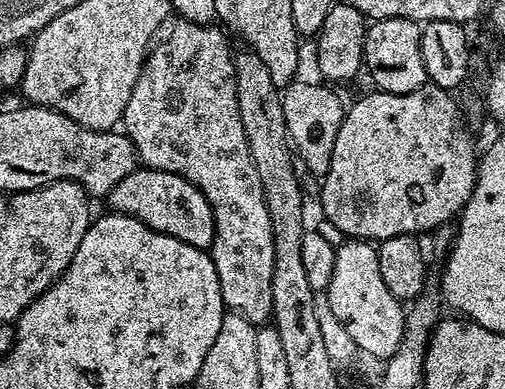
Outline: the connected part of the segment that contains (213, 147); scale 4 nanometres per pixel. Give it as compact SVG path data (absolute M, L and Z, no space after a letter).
M182 19L176 23L173 29L170 27L164 33L165 40L158 39L145 57L141 77L139 82L135 82L131 102L127 102L123 131L144 167L187 178L187 182L194 184L203 198L211 202L211 214L215 218L211 255L215 262L215 274L219 274L219 290L225 307L229 312L247 318L247 322L255 326L265 326L273 315L271 278L275 274L275 238L271 232L271 214L267 214L263 182L259 182L259 170L255 170L255 162L247 146L247 134L243 134L243 118L239 118L233 65L235 52L229 49L230 37L220 27Z

